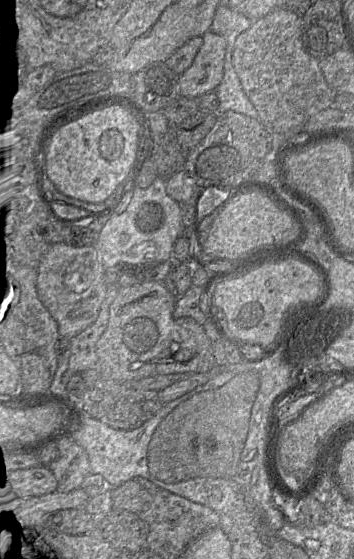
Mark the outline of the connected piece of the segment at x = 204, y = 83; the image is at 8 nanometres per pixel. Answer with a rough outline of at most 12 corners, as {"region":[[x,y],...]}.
{"region":[[207,31],[179,95],[199,98],[223,78],[224,37]]}

